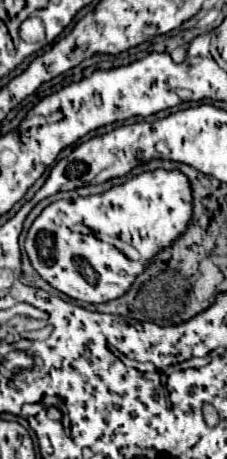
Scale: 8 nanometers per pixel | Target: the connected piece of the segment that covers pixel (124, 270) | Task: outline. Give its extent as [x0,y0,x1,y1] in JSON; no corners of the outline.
[24,171,192,303]

